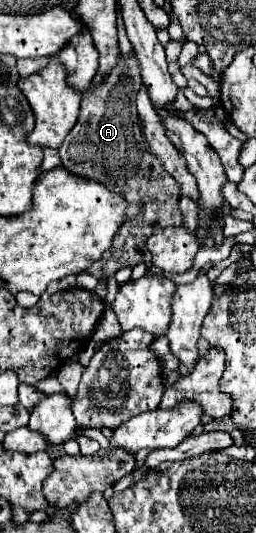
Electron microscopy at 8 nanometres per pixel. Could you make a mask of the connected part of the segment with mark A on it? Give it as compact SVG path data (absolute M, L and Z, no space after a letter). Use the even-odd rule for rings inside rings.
M135 50L129 56L119 54L117 64L107 74L107 82L113 88L103 88L101 82L99 86L83 94L77 126L69 132L69 136L63 140L63 146L59 148L63 166L69 172L101 180L103 184L109 184L109 188L113 188L115 192L125 192L125 198L129 200L129 212L125 214L127 222L115 238L115 246L109 252L109 260L101 260L89 268L89 272L99 278L105 278L123 266L135 266L145 260L143 254L149 254L145 250L145 230L155 232L181 224L181 214L177 208L177 200L181 198L179 184L173 180L171 174L165 172L163 164L147 152L147 144L141 132L135 96L143 88L143 80ZM119 244L123 244L123 256L117 256Z

